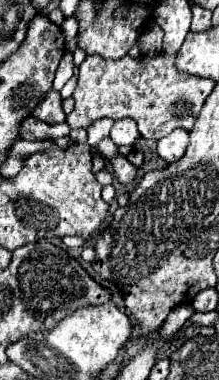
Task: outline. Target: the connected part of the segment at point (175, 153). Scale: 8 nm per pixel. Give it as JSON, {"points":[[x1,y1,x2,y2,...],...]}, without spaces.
{"points":[[176,129,158,141,158,155,164,161,174,163,184,155,186,145,188,145,188,133,184,129]]}

